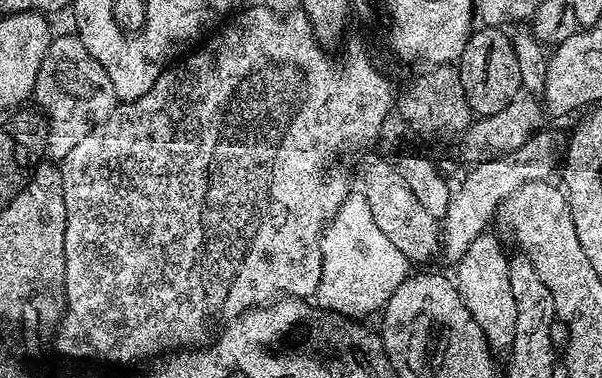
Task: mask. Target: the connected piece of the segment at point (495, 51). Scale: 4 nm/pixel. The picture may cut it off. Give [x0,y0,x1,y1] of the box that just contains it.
[456,28,522,116]

